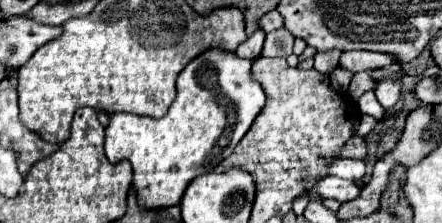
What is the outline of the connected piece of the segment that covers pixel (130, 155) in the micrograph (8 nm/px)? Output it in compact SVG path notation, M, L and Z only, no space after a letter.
M208 49L192 59L178 75L178 95L162 119L150 119L130 113L110 117L106 129L106 157L110 163L130 161L134 169L134 187L142 207L178 205L184 189L196 177L212 171L226 159L250 129L264 107L264 91L252 81L252 63L234 53Z

